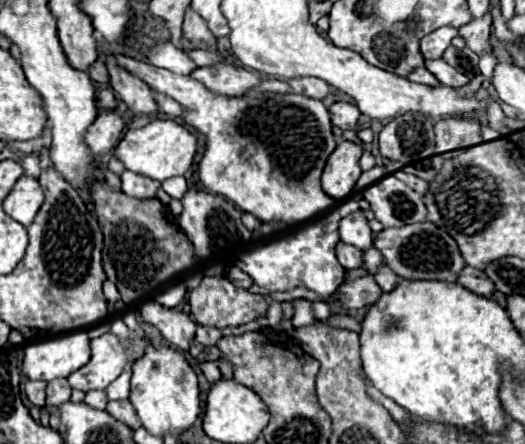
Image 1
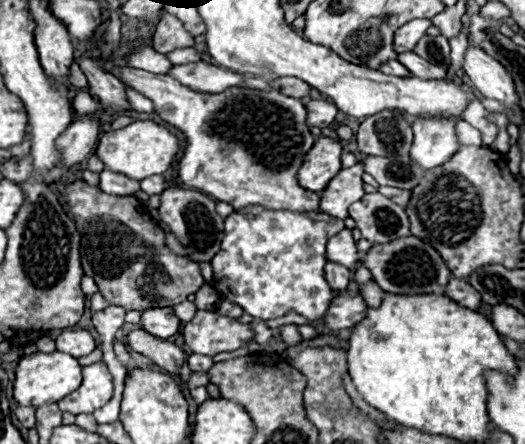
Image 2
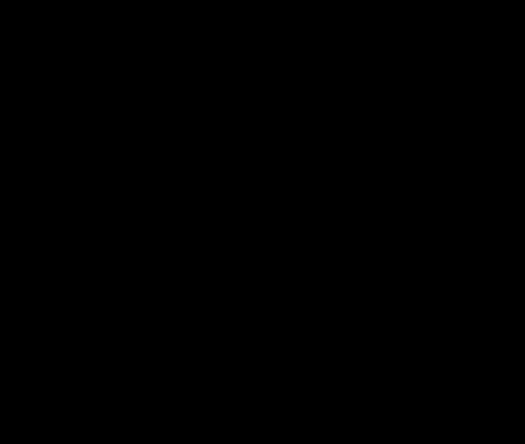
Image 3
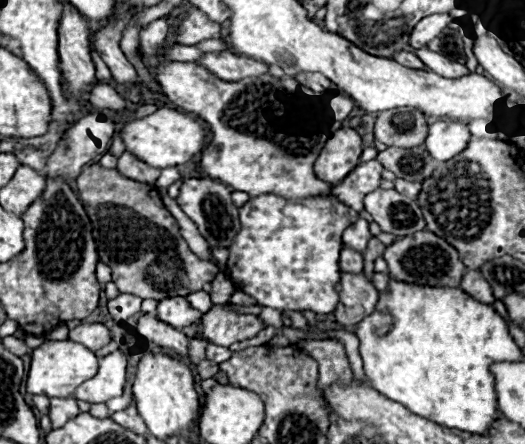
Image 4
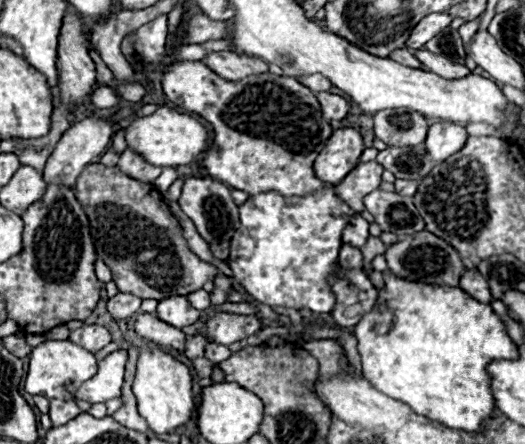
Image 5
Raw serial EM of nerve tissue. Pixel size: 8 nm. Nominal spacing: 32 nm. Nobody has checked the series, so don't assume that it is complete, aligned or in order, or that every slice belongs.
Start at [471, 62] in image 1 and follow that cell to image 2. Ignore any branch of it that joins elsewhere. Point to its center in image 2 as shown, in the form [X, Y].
[437, 50]

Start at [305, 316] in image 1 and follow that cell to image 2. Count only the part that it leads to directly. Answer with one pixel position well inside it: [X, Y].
[290, 333]

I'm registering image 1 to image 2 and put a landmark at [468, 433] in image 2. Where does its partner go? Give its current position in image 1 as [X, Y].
[479, 420]

